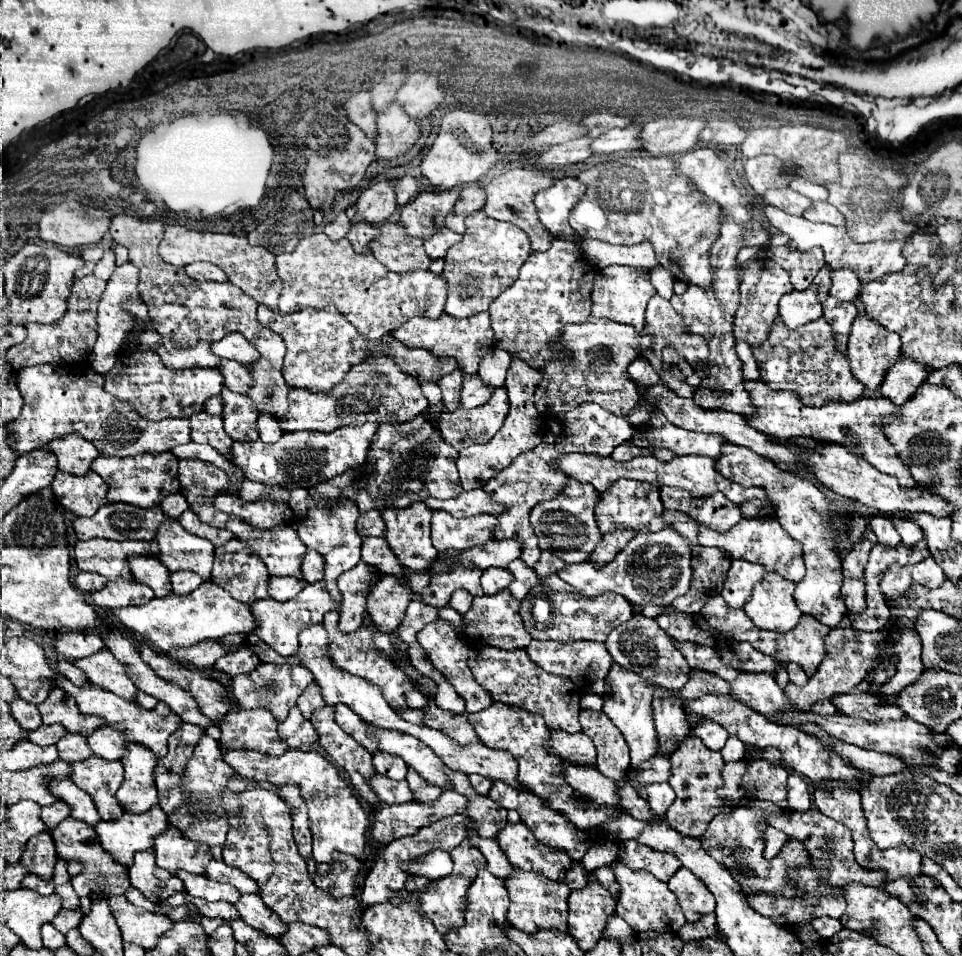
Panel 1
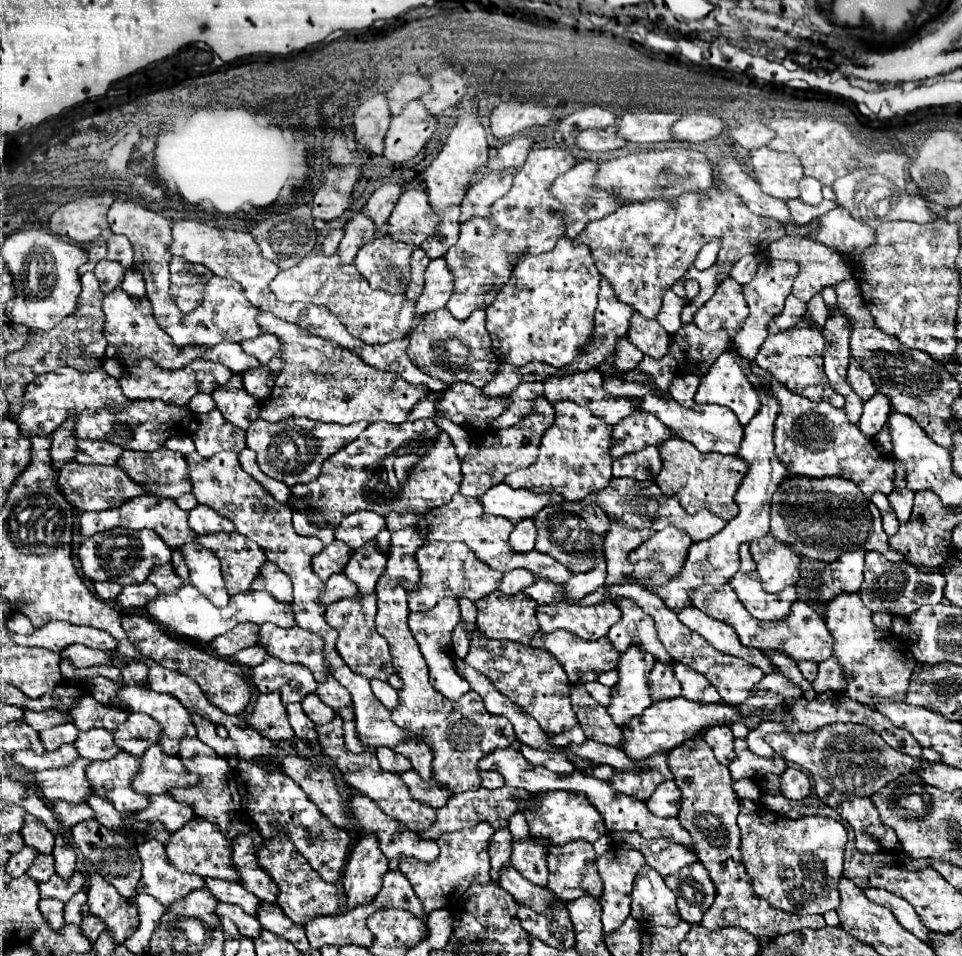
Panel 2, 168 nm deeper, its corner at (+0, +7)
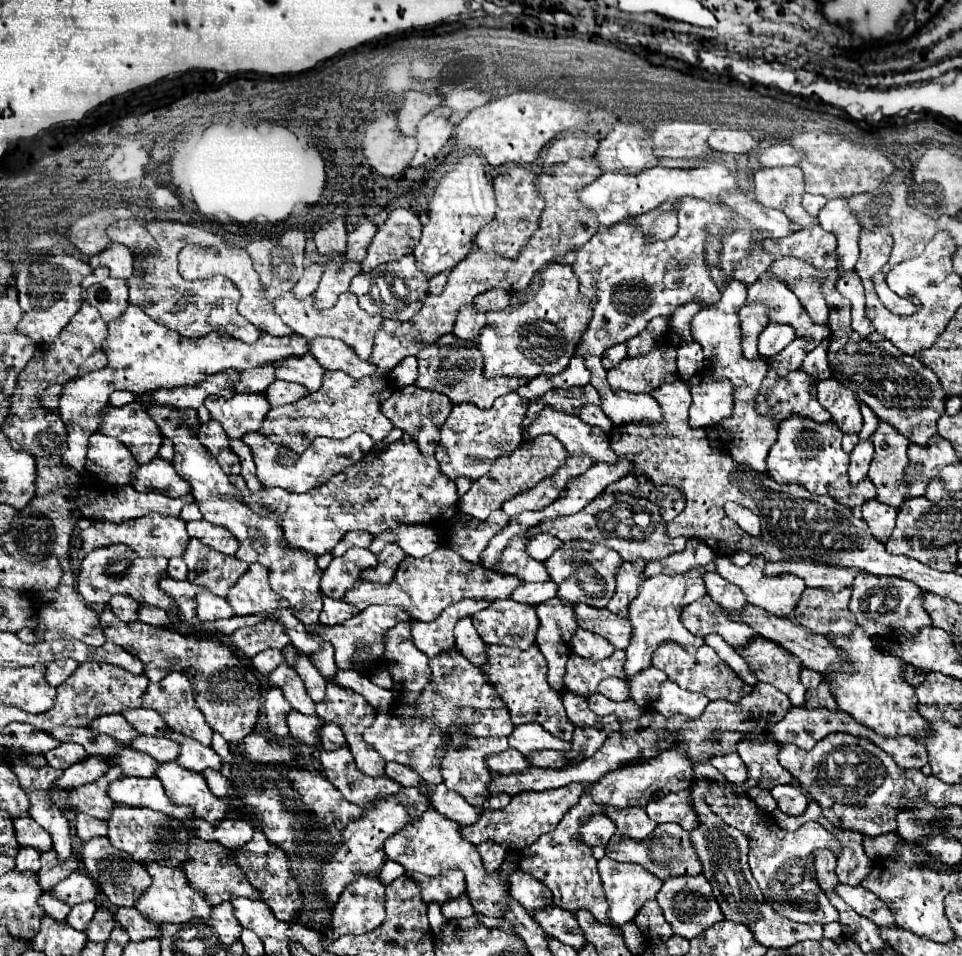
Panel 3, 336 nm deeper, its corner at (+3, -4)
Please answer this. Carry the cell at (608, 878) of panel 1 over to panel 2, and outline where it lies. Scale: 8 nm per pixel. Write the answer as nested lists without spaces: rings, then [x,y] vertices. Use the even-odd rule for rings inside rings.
[[[611,849],[597,859],[597,871],[603,879],[601,921],[605,935],[619,929],[629,917],[633,879],[643,865],[643,855],[629,849]]]

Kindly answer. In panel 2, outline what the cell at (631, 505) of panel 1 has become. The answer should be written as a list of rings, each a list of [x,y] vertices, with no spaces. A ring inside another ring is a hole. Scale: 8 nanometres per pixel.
[[[611,521],[609,533],[605,535],[603,553],[607,559],[607,579],[605,583],[625,583],[633,571],[633,565],[627,563],[629,551],[637,549],[647,537],[649,529],[625,529],[621,521]]]

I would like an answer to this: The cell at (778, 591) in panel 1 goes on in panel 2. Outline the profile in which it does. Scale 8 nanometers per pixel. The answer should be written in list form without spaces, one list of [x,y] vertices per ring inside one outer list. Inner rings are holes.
[[[737,573],[729,585],[739,595],[745,609],[755,619],[763,621],[783,621],[789,617],[793,601],[797,601],[797,587],[785,587],[781,593],[765,593],[757,575]]]

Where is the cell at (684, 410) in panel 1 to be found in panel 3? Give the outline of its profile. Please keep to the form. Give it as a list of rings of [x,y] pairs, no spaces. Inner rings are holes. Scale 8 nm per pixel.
[[[550,264],[542,272],[536,296],[526,296],[526,300],[520,300],[518,308],[488,314],[486,326],[476,340],[476,348],[484,358],[484,376],[532,378],[566,370],[574,356],[574,344],[578,344],[590,314],[590,300],[578,292],[578,280],[572,268],[564,264]]]

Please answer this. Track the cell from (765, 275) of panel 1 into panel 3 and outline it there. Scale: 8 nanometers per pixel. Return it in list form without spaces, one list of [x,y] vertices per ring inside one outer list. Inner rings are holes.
[[[750,304],[740,310],[740,328],[742,328],[742,354],[746,360],[758,358],[758,336],[766,328],[766,306],[762,304]]]

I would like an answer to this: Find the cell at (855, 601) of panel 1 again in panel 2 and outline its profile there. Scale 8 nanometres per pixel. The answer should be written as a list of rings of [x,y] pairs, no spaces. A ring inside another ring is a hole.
[[[841,593],[827,605],[825,623],[835,639],[833,655],[839,659],[843,671],[849,675],[847,697],[873,707],[879,699],[885,701],[903,701],[909,677],[917,661],[909,653],[907,643],[893,637],[891,631],[883,631],[873,625],[869,609],[861,601],[861,593]]]

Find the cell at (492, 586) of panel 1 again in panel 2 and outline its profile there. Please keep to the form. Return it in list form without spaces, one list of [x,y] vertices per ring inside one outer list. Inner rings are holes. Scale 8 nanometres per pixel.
[[[515,569],[515,571],[509,571],[503,575],[501,585],[497,589],[503,591],[505,595],[513,595],[513,593],[519,593],[523,587],[531,585],[533,581],[535,581],[533,573],[529,573],[527,569]]]

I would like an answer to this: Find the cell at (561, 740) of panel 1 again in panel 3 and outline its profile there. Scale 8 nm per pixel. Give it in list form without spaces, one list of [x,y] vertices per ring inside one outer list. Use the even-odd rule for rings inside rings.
[[[522,724],[516,726],[514,732],[510,734],[510,746],[518,748],[518,752],[528,754],[528,752],[538,752],[538,750],[560,750],[566,752],[570,748],[570,742],[558,740],[556,736],[550,736],[542,726],[538,724]]]

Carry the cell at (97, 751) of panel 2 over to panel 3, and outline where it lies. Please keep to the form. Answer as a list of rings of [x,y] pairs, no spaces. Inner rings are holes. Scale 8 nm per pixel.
[[[124,748],[120,756],[110,758],[112,766],[122,766],[126,776],[142,776],[142,778],[150,778],[154,776],[154,768],[158,768],[158,760],[154,760],[152,756],[146,756],[138,750],[132,748]]]

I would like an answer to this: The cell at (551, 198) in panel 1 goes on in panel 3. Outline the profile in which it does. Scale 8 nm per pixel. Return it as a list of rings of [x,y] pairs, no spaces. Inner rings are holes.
[[[710,162],[710,164],[706,164],[702,168],[694,168],[694,170],[672,170],[672,168],[656,166],[656,168],[650,168],[640,174],[604,172],[598,180],[594,180],[586,188],[582,188],[578,192],[578,196],[588,208],[592,208],[596,212],[598,222],[602,226],[614,226],[620,218],[644,214],[644,212],[660,206],[664,200],[672,200],[672,198],[694,196],[694,198],[702,198],[708,202],[720,202],[718,200],[720,192],[724,192],[726,188],[734,190],[736,186],[738,186],[736,176],[724,164]]]

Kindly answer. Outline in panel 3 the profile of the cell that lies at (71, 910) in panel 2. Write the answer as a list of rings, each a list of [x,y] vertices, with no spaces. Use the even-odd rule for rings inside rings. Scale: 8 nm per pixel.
[[[94,902],[76,904],[76,906],[72,906],[66,922],[68,922],[72,928],[76,928],[76,930],[84,930],[84,928],[90,924],[90,920],[94,918],[94,912],[96,912],[96,904],[94,904]]]

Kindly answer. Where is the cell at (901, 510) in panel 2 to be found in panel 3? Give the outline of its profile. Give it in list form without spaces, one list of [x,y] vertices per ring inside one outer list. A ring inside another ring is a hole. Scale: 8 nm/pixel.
[[[878,420],[878,428],[870,440],[874,440],[874,456],[868,476],[876,486],[876,498],[884,504],[900,506],[906,494],[904,470],[908,466],[908,440],[884,420]]]

